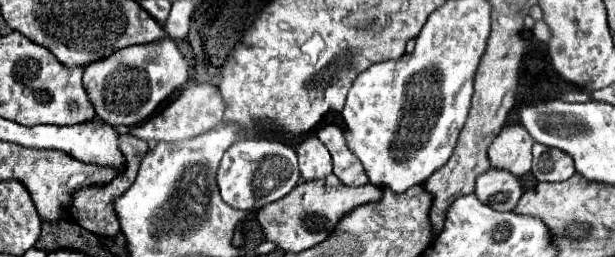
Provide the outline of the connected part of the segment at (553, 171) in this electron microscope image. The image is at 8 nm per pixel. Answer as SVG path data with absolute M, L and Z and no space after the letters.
M534 144L534 164L532 164L532 174L538 180L544 182L562 182L574 174L574 162L572 158L558 150L550 148L544 144Z

